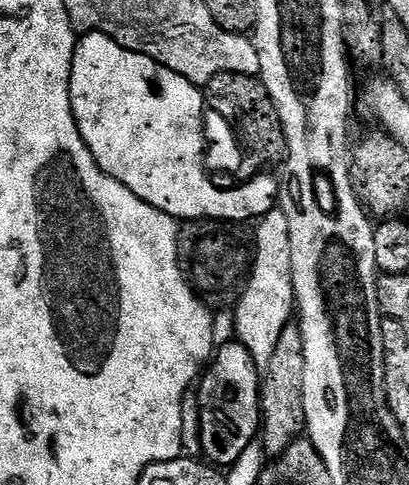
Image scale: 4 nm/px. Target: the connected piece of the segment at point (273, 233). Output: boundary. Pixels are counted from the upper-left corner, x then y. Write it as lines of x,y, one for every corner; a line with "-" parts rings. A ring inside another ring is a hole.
279,209
267,211
255,227
254,266
243,288
244,296
240,304
234,307
235,338
248,350
257,368
264,369
270,357
274,357
274,349
278,349
278,337
282,337
282,333
290,326
291,319
288,318
293,318
295,299
290,261
290,225
286,221
286,213

